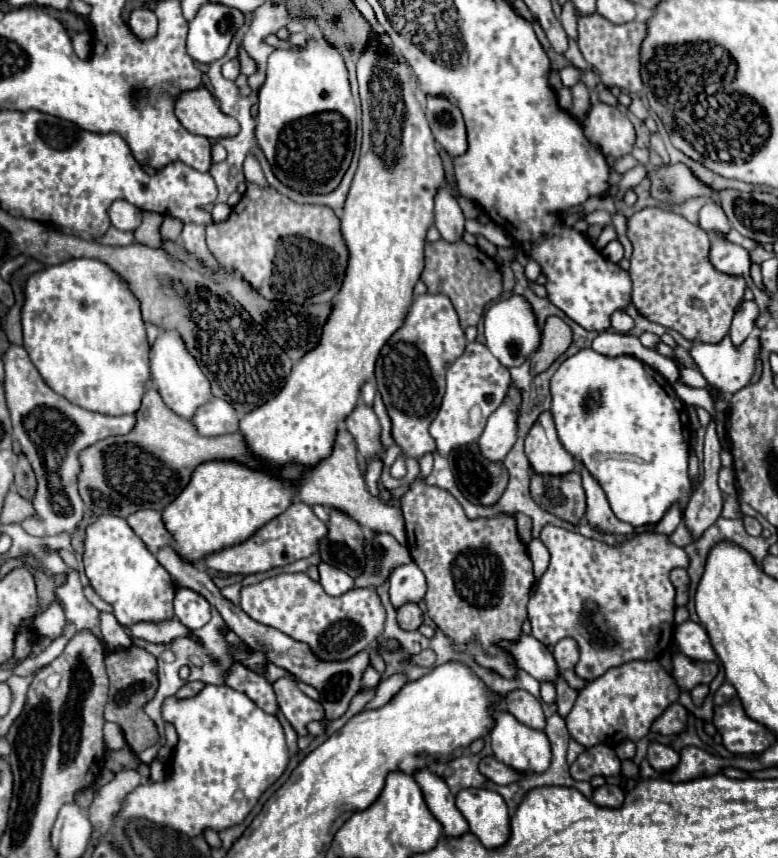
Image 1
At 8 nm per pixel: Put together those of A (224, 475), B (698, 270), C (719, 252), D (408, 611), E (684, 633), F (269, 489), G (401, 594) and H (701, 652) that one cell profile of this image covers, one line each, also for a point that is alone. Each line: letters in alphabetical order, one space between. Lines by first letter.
A F
B
C
D
E H
G

